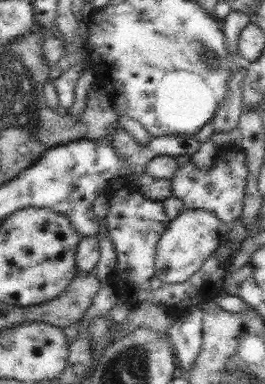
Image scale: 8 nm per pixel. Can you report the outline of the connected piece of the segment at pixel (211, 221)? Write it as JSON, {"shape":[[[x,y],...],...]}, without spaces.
{"shape":[[[185,209],[168,224],[157,245],[156,277],[168,284],[184,284],[202,267],[205,260],[232,235],[232,229],[214,213],[203,209]]]}

